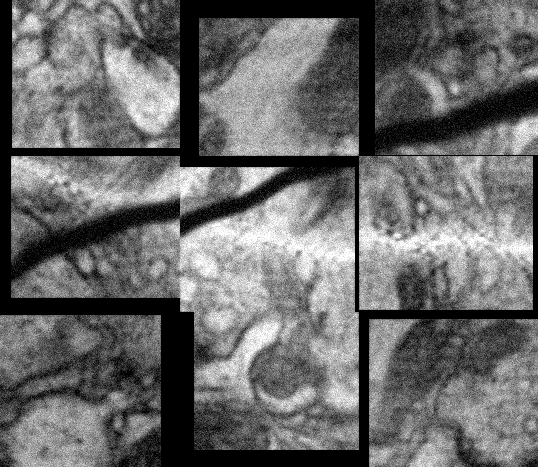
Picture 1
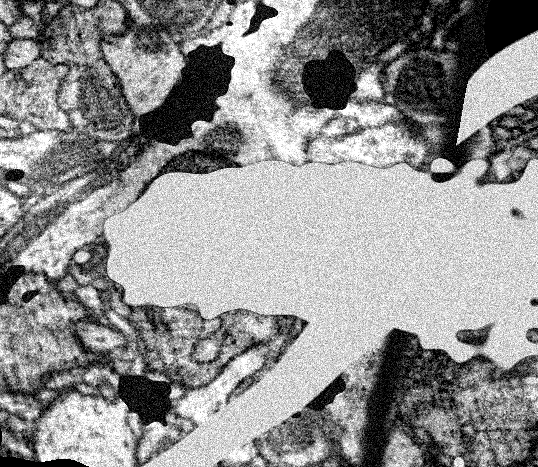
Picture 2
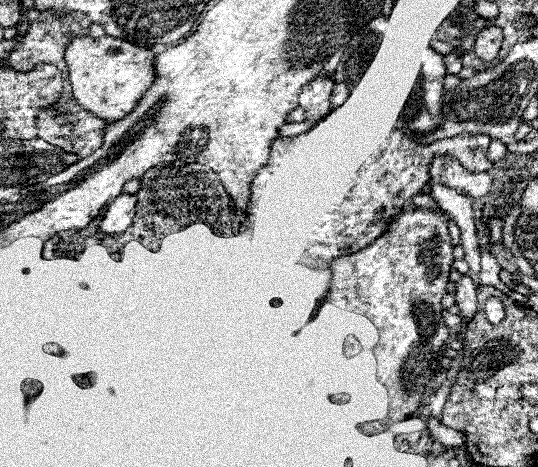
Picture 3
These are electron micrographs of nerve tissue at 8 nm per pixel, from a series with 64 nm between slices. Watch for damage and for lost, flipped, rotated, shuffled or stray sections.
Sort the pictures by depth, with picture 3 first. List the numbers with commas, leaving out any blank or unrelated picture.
3, 1, 2

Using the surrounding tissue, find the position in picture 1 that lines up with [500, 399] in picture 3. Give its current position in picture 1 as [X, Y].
[496, 395]

